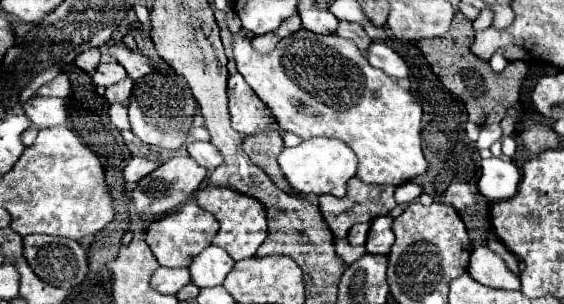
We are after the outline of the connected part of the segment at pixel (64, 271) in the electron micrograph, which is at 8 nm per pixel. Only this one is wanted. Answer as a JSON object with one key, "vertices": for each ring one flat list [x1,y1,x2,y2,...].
{"vertices":[[30,234,24,238,24,258,30,264,30,268,48,284,58,288,74,288,78,286,84,276,88,274,88,260,86,250,80,246,80,242,60,236,48,236,48,234]]}

